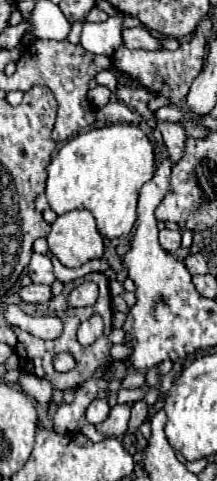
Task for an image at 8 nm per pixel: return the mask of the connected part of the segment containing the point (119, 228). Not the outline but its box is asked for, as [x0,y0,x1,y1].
[45,123,155,239]

